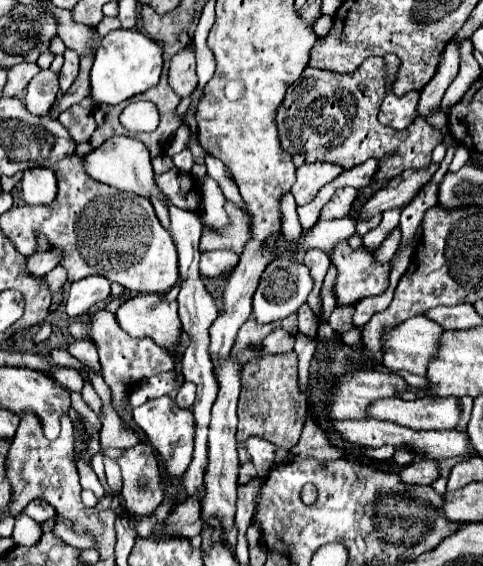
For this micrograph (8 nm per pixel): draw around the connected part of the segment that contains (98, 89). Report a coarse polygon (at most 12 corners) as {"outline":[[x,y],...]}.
{"outline":[[136,30],[102,38],[90,70],[94,104],[158,84],[162,48]]}

